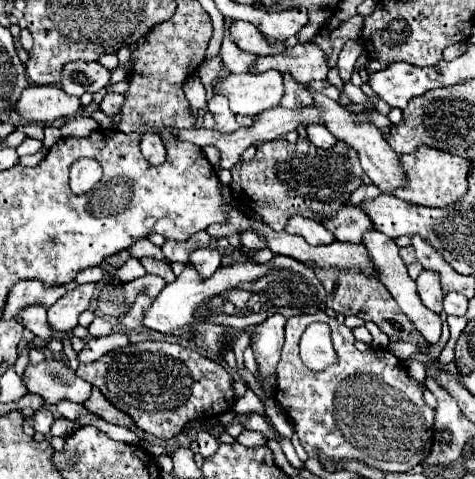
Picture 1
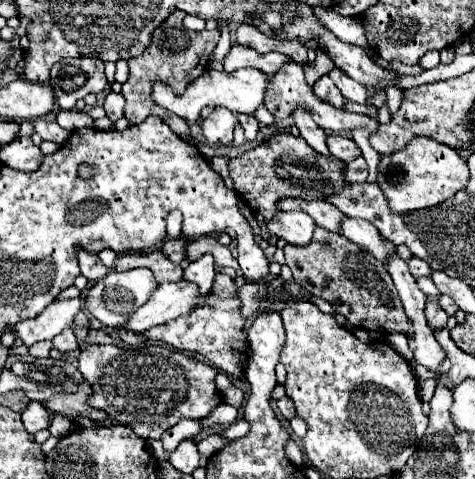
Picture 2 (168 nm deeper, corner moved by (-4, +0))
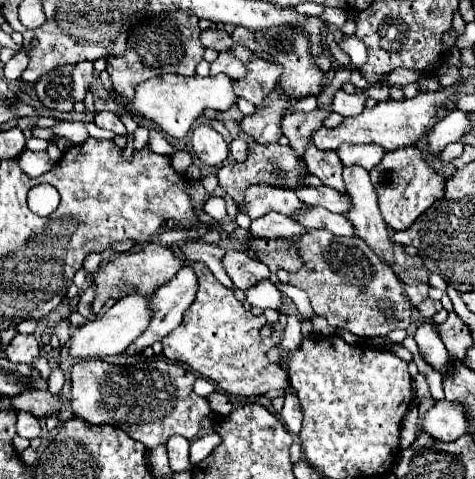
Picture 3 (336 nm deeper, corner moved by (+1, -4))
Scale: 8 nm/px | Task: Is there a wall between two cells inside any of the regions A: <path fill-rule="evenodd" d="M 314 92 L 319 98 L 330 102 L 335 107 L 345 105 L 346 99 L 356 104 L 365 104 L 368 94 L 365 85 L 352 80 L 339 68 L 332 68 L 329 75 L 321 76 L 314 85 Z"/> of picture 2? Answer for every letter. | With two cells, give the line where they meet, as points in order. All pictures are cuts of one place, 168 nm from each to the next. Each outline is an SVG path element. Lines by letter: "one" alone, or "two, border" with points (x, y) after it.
A: two, border (328, 75), (336, 87), (345, 99)

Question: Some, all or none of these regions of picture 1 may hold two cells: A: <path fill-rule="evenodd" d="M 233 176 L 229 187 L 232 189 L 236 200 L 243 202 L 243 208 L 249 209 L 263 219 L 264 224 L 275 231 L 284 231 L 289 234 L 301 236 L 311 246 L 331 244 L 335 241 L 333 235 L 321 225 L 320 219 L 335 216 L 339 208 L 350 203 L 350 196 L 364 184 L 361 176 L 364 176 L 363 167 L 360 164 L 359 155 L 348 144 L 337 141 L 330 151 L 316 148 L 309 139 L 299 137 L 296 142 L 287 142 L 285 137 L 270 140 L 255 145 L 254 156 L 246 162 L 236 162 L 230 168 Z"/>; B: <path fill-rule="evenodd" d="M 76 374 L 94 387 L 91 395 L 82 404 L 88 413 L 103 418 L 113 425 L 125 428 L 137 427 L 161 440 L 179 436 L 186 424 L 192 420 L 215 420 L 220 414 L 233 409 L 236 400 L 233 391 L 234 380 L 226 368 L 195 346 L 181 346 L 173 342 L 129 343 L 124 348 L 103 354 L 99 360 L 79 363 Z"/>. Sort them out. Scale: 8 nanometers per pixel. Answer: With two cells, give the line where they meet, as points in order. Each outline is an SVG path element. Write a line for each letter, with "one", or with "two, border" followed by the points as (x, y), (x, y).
A: two, border (318, 220), (295, 214), (284, 224), (284, 230)
B: two, border (94, 388), (96, 387), (120, 411), (124, 411), (135, 427)

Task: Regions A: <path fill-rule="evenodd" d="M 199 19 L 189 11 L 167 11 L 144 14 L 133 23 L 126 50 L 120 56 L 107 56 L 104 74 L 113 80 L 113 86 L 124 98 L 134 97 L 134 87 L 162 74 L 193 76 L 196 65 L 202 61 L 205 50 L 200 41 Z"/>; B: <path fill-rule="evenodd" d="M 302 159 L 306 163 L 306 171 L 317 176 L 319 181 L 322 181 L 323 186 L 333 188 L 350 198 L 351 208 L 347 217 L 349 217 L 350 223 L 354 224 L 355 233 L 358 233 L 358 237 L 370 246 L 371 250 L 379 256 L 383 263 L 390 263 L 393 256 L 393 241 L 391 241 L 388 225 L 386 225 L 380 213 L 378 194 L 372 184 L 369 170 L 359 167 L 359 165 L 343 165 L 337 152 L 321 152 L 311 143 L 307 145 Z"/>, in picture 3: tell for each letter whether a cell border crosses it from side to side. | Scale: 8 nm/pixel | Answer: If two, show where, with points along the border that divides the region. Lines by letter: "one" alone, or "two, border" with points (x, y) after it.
A: one
B: two, border (344, 165), (342, 168), (342, 179), (347, 194)

